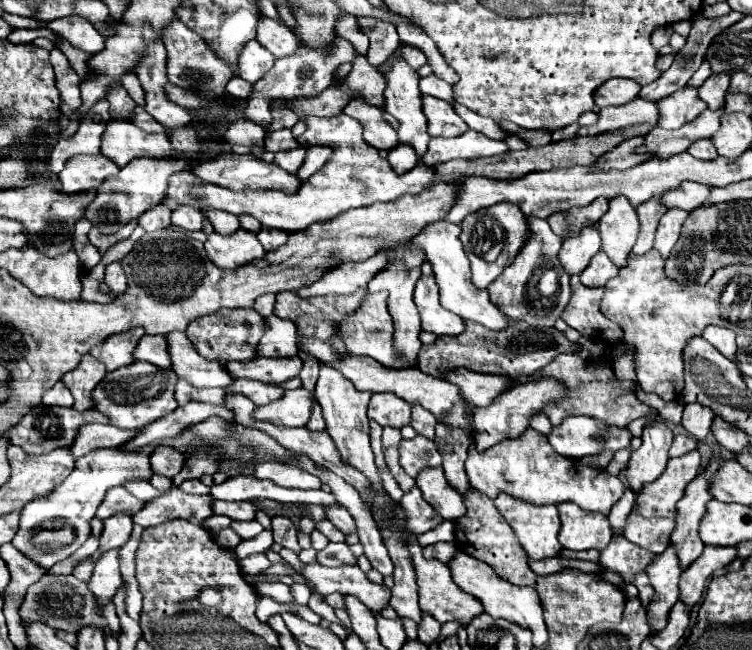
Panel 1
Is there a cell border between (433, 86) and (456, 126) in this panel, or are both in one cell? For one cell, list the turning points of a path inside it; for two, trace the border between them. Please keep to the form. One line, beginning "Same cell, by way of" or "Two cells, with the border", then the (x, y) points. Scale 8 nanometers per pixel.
Two cells, with the border (421, 95), (433, 96), (434, 98), (439, 98), (440, 100), (445, 100), (446, 102), (453, 104)

